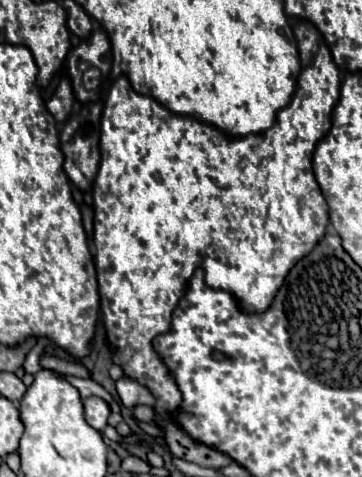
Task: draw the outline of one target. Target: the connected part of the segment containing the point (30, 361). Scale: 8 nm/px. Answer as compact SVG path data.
M39 338L36 345L28 352L23 364L26 373L34 375L42 369L39 359L48 344L49 341L46 338Z

